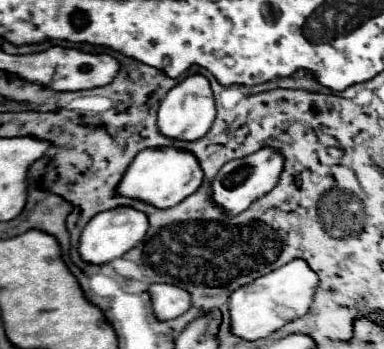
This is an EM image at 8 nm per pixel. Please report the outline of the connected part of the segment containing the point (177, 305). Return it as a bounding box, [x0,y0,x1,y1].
[149,284,191,320]

